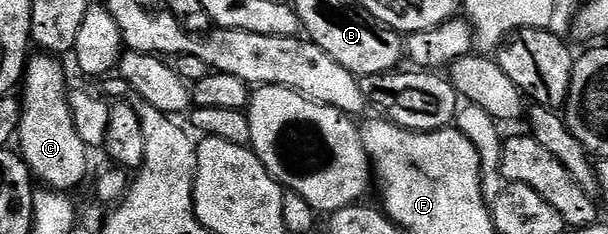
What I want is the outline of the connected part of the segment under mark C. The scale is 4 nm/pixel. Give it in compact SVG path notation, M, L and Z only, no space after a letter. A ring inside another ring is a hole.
M35 52L27 59L21 79L21 109L17 131L18 153L23 163L31 169L32 179L44 187L71 192L83 182L87 174L89 147L77 136L73 112L67 102L67 74L58 57L46 52Z

